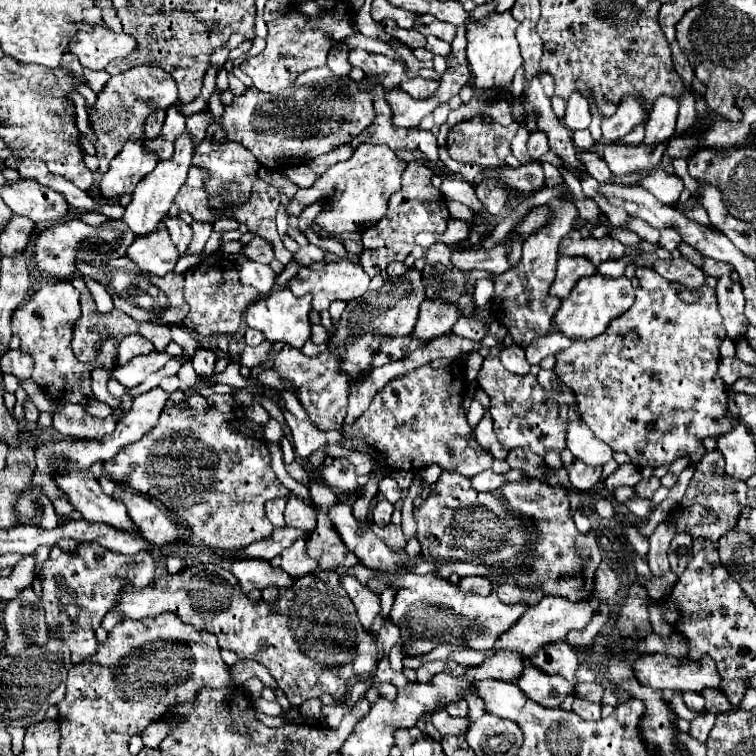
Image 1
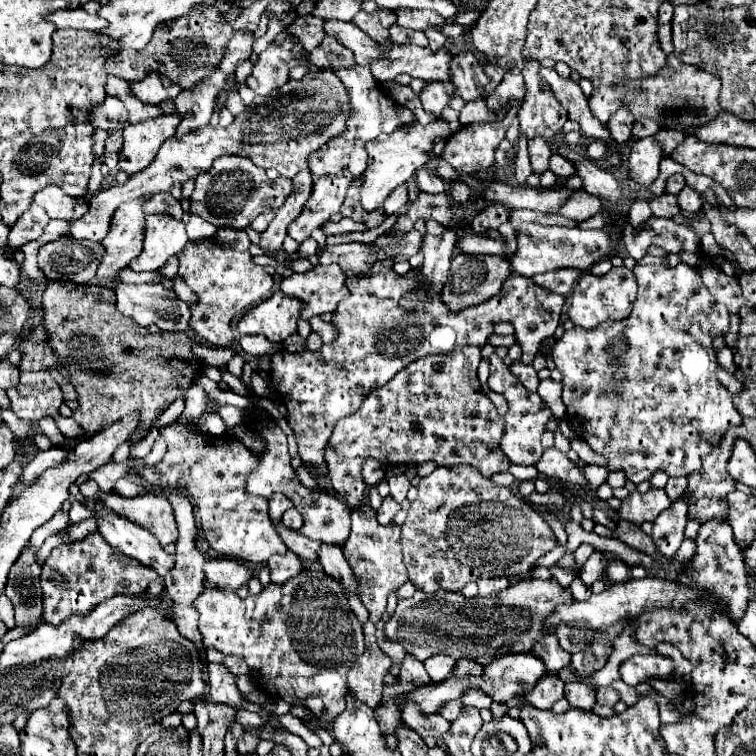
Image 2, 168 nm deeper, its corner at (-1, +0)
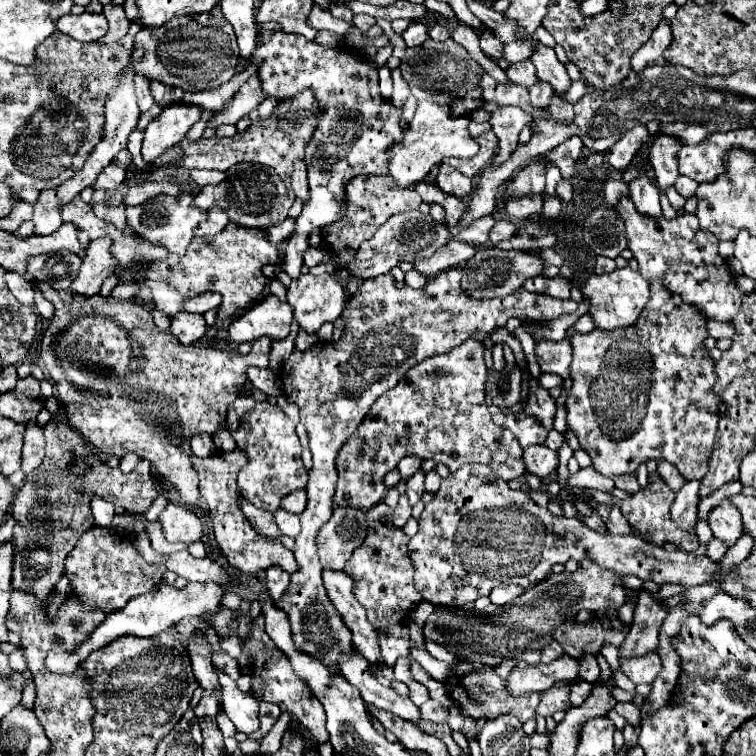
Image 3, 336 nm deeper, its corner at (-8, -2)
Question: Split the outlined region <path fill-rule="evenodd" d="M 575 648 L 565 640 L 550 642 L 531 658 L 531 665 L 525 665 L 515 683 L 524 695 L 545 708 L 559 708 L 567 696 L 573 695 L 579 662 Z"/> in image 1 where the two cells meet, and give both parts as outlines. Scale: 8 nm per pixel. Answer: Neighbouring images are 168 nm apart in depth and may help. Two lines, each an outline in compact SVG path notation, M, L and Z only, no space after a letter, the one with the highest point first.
M565 640L550 642L544 649L531 658L531 665L536 666L545 674L557 675L565 681L576 684L576 672L579 662L575 648Z
M525 665L515 684L526 697L545 708L559 708L567 696L573 695L576 685L563 677L545 674L534 665Z

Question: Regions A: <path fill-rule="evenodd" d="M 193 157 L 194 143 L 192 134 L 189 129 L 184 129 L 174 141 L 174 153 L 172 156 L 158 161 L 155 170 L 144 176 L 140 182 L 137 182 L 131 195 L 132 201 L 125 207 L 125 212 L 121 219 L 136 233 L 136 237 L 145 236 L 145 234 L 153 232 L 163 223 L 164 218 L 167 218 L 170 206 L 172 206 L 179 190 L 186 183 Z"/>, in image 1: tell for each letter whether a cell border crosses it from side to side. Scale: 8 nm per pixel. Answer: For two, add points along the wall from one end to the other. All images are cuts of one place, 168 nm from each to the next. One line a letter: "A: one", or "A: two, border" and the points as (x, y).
A: one

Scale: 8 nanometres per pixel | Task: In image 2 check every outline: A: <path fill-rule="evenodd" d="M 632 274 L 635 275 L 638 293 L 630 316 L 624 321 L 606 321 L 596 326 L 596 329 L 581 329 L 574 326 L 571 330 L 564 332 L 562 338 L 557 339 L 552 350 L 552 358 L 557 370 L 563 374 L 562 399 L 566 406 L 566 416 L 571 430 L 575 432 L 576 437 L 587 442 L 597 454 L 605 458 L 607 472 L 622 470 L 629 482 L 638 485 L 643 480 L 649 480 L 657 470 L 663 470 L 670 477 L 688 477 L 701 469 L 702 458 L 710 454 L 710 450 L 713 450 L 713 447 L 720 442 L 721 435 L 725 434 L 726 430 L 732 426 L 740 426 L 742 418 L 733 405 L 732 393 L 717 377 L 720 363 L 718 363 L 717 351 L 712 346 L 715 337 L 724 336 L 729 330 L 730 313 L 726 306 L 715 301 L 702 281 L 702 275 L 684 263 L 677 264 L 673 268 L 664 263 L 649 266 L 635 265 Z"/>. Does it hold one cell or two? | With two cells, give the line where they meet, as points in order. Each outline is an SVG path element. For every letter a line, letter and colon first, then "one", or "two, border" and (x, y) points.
A: one

